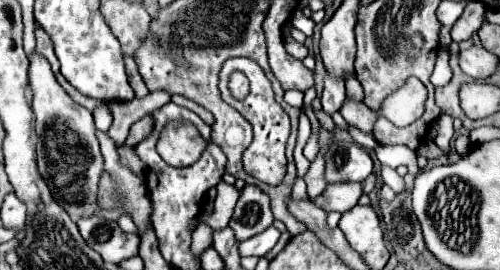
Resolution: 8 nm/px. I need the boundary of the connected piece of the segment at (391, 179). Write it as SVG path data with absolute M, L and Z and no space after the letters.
M384 165L382 171L380 171L380 177L382 177L382 181L384 181L386 185L390 185L396 193L402 193L402 189L404 189L404 179L396 173L396 169Z

